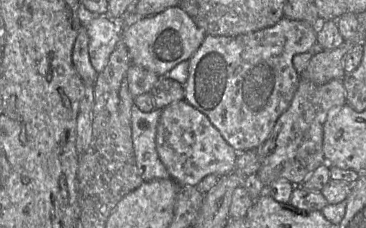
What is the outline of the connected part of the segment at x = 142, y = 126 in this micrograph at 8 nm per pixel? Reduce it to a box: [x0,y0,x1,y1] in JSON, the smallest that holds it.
[132,104,171,182]

